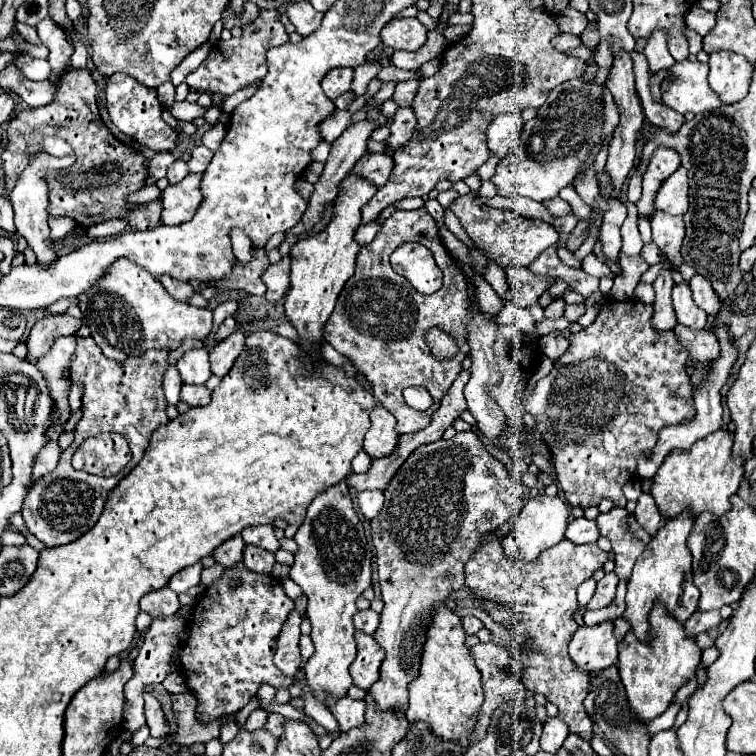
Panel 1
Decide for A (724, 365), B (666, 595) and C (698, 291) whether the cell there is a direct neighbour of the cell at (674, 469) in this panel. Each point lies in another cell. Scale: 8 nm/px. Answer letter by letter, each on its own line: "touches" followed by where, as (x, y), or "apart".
A: touches (685, 450)
B: touches (683, 511)
C: apart

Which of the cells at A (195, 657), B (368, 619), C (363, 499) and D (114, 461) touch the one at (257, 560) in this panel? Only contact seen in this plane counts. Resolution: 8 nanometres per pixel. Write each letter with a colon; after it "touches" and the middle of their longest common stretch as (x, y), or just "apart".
A: touches (255, 571)
B: apart
C: apart
D: apart

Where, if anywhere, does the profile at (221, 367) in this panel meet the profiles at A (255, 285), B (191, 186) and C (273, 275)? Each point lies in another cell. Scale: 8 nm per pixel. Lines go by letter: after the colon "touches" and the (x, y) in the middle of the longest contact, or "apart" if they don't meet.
A: apart
B: apart
C: apart

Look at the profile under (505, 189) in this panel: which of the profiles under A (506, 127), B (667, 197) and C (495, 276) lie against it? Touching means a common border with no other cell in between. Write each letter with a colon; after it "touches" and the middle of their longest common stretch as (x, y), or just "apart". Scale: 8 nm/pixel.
A: touches (510, 152)
B: apart
C: apart

